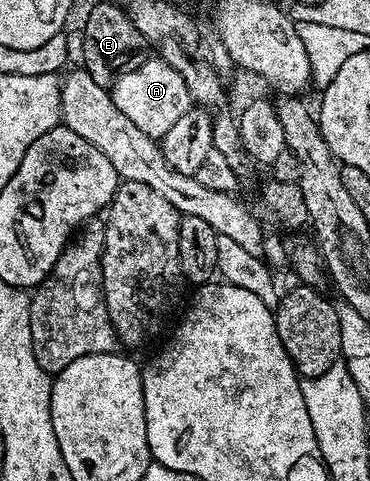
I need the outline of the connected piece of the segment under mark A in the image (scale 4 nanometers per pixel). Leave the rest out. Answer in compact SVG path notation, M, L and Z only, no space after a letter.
M149 59L142 63L142 67L122 75L110 86L110 92L114 107L118 107L118 111L122 111L122 115L126 115L126 119L130 119L138 131L157 139L164 138L166 131L170 131L170 127L174 127L174 123L178 123L186 111L194 108L186 79L161 59Z

